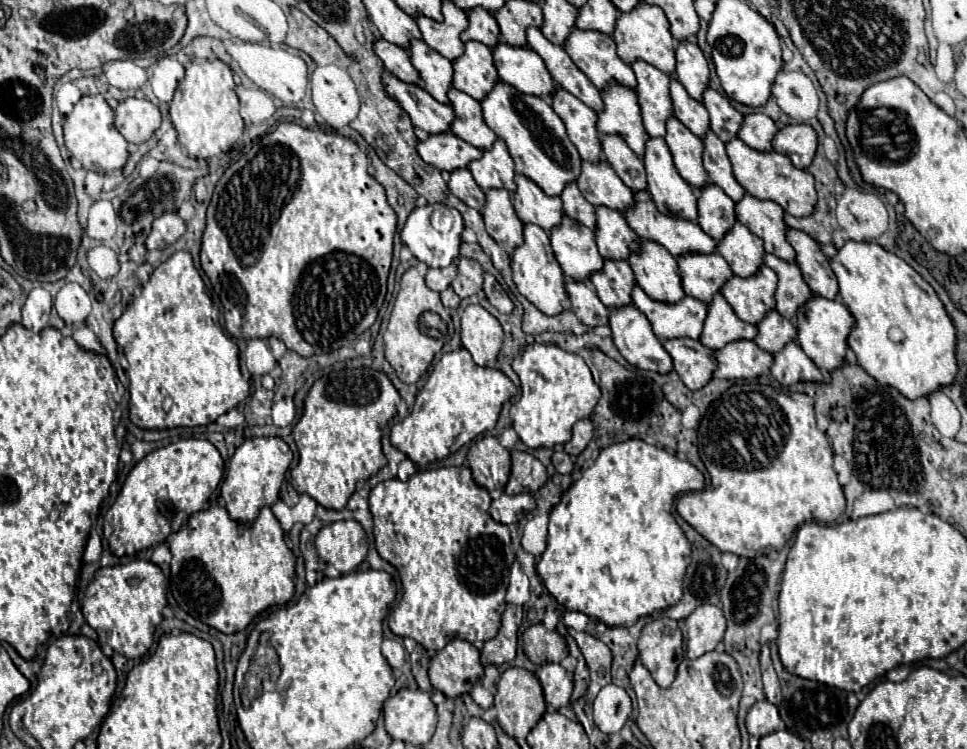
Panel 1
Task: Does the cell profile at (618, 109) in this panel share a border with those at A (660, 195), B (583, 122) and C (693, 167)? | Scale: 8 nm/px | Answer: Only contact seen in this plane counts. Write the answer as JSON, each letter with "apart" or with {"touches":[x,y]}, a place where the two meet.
{"A":{"touches":[645,148]},"B":{"touches":[596,125]},"C":"apart"}

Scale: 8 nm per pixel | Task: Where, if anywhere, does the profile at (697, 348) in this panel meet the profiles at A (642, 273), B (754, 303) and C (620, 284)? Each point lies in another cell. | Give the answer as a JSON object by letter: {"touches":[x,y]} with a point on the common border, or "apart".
{"A":"apart","B":"apart","C":"apart"}

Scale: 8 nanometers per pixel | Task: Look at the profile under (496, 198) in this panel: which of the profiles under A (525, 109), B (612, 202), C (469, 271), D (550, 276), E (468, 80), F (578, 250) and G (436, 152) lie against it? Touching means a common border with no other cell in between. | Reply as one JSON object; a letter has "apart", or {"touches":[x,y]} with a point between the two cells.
{"A":"apart","B":"apart","C":"apart","D":{"touches":[523,238]},"E":"apart","F":"apart","G":"apart"}

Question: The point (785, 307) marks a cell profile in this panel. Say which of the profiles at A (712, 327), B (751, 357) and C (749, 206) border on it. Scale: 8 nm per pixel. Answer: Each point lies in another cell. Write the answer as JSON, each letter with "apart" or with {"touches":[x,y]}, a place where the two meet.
{"A":"apart","B":"apart","C":{"touches":[780,258]}}

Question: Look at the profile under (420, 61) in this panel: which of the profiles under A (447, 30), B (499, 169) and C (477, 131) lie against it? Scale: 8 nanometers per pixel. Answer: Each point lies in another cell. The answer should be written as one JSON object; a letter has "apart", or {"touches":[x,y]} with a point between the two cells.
{"A":{"touches":[436,51]},"B":"apart","C":{"touches":[447,94]}}

